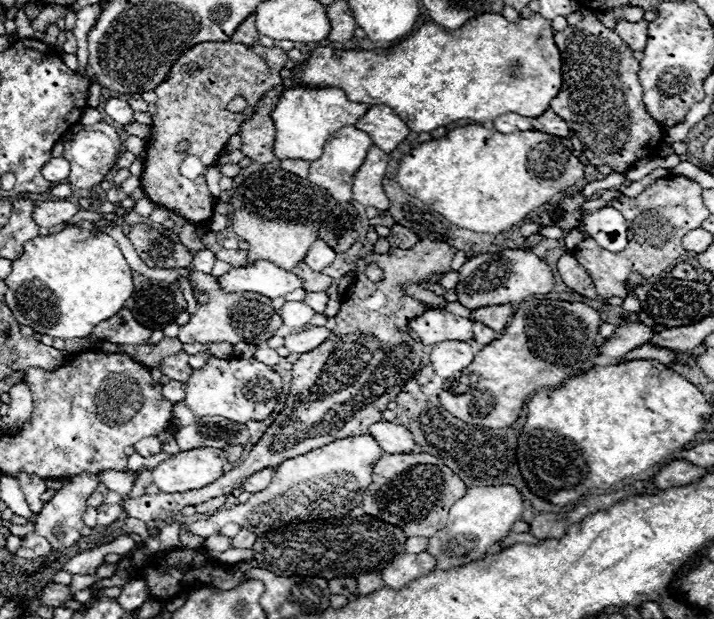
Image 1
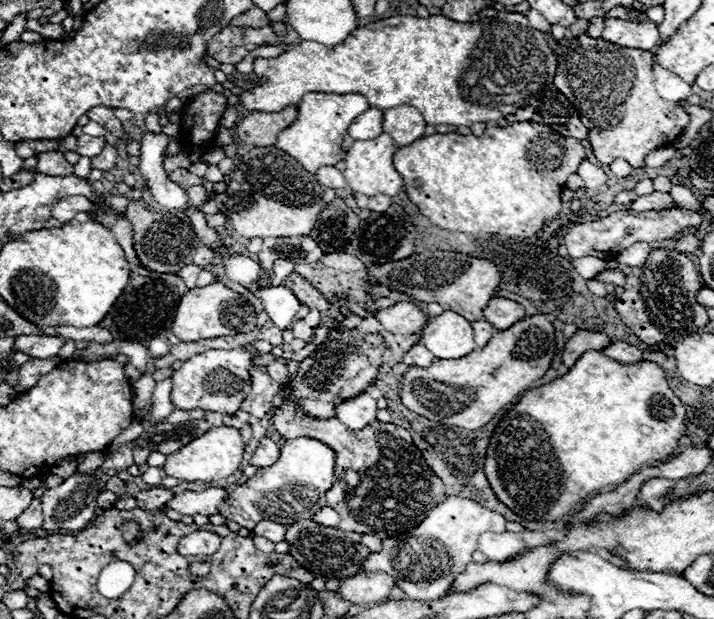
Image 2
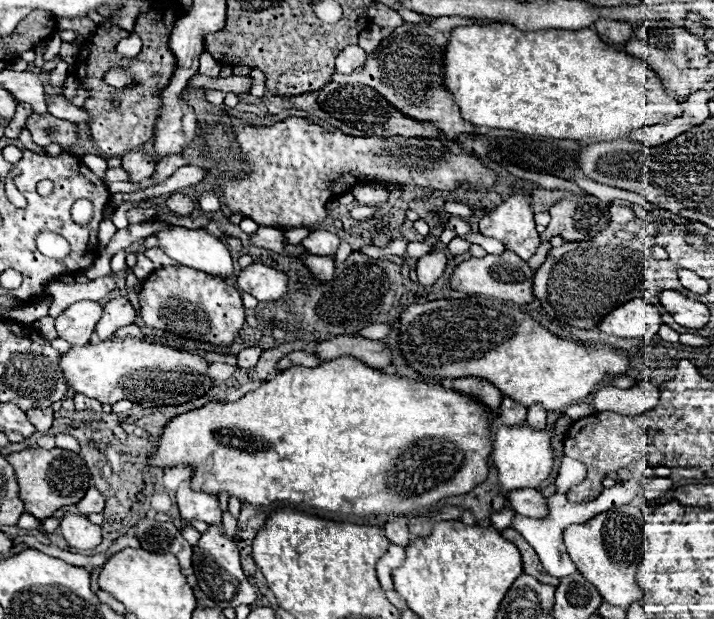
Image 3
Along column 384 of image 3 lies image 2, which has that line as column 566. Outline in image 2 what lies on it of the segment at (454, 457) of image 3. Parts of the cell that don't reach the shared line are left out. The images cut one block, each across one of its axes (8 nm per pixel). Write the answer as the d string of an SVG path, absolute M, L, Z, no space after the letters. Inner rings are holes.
M588 352L568 374L527 390L500 420L490 438L484 472L498 500L512 512L526 520L556 522L594 490L608 484L622 484L622 480L628 480L646 462L666 460L686 434L684 420L686 408L668 386L658 364L644 360L620 364L602 352Z

